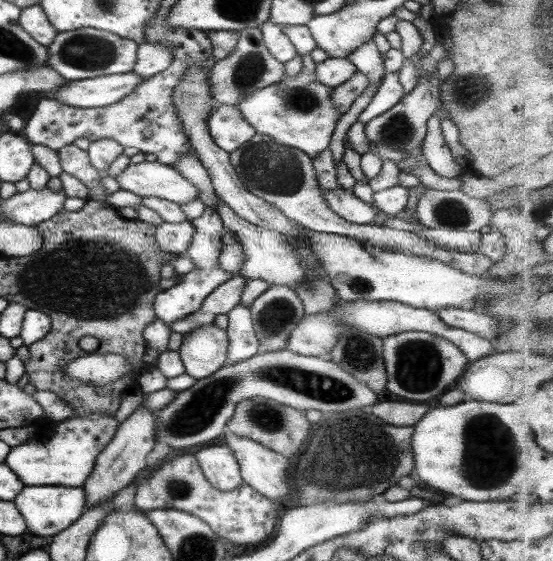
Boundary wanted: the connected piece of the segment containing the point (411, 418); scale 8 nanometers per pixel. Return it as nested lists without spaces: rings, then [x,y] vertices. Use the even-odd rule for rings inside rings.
[[[380,402],[370,406],[370,410],[386,424],[413,428],[430,408],[422,404],[406,404],[406,402]]]

